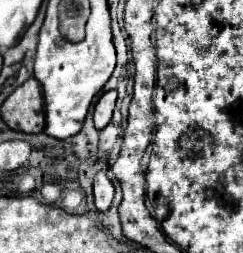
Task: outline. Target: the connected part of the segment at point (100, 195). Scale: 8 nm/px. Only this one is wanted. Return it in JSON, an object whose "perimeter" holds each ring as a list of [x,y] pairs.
{"perimeter":[[[98,172],[94,176],[94,204],[100,212],[106,212],[114,198],[114,184],[110,182],[106,172]]]}

